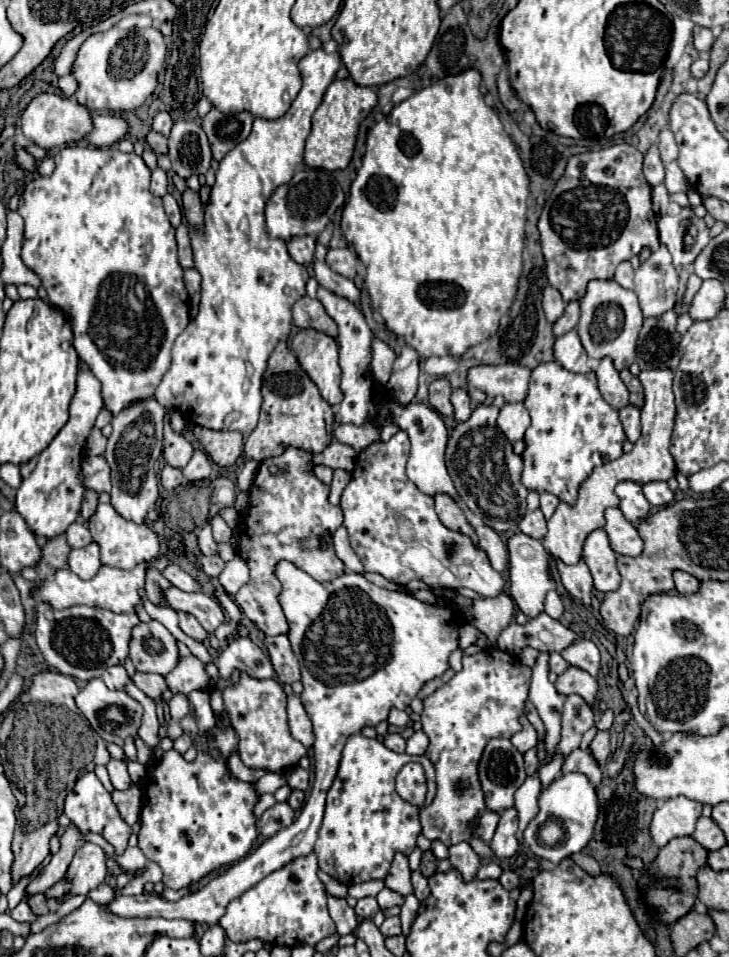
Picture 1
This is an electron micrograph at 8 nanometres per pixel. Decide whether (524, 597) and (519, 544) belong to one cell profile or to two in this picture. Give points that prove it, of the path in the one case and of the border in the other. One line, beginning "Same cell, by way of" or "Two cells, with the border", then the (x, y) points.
Same cell, by way of (524, 570)

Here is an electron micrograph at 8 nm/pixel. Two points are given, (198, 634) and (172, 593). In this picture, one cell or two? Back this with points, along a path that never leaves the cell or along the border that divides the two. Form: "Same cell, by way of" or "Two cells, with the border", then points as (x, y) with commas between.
Two cells, with the border (177, 612), (188, 612), (188, 615), (195, 616), (195, 618), (199, 621), (199, 624), (203, 626), (204, 631), (208, 632), (208, 635)

